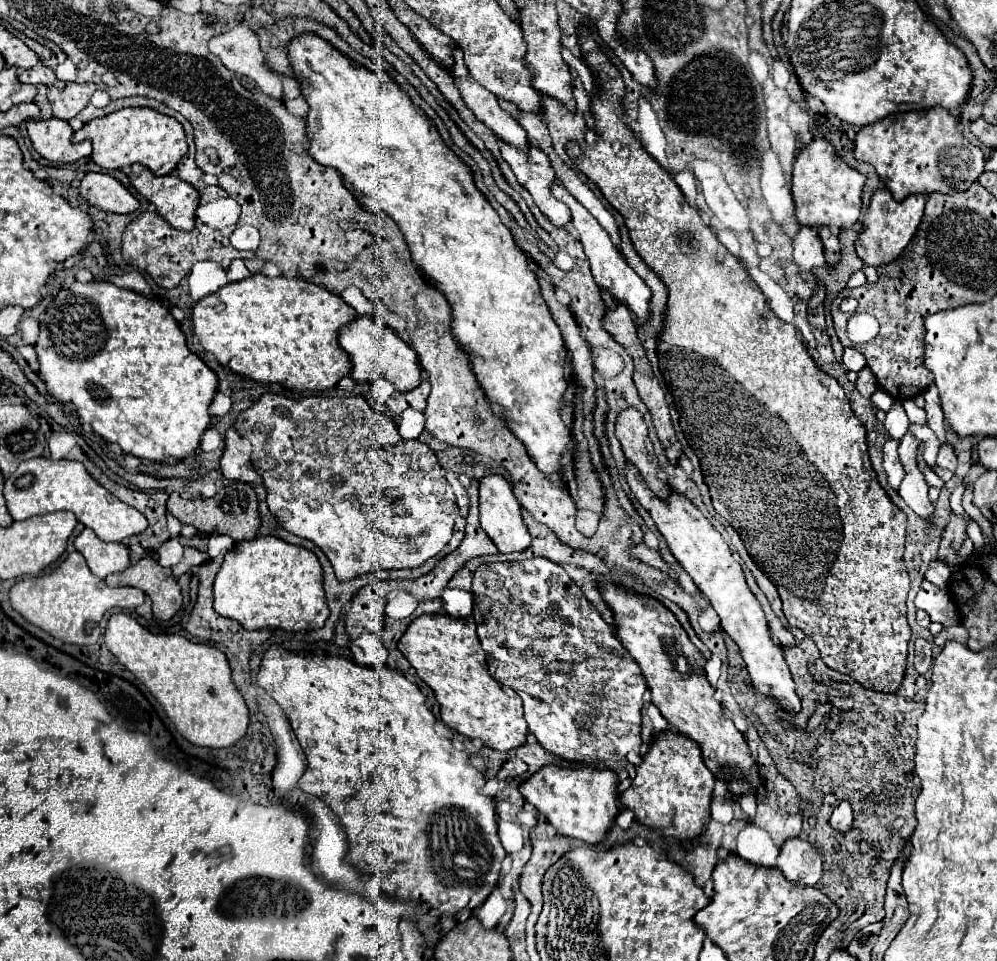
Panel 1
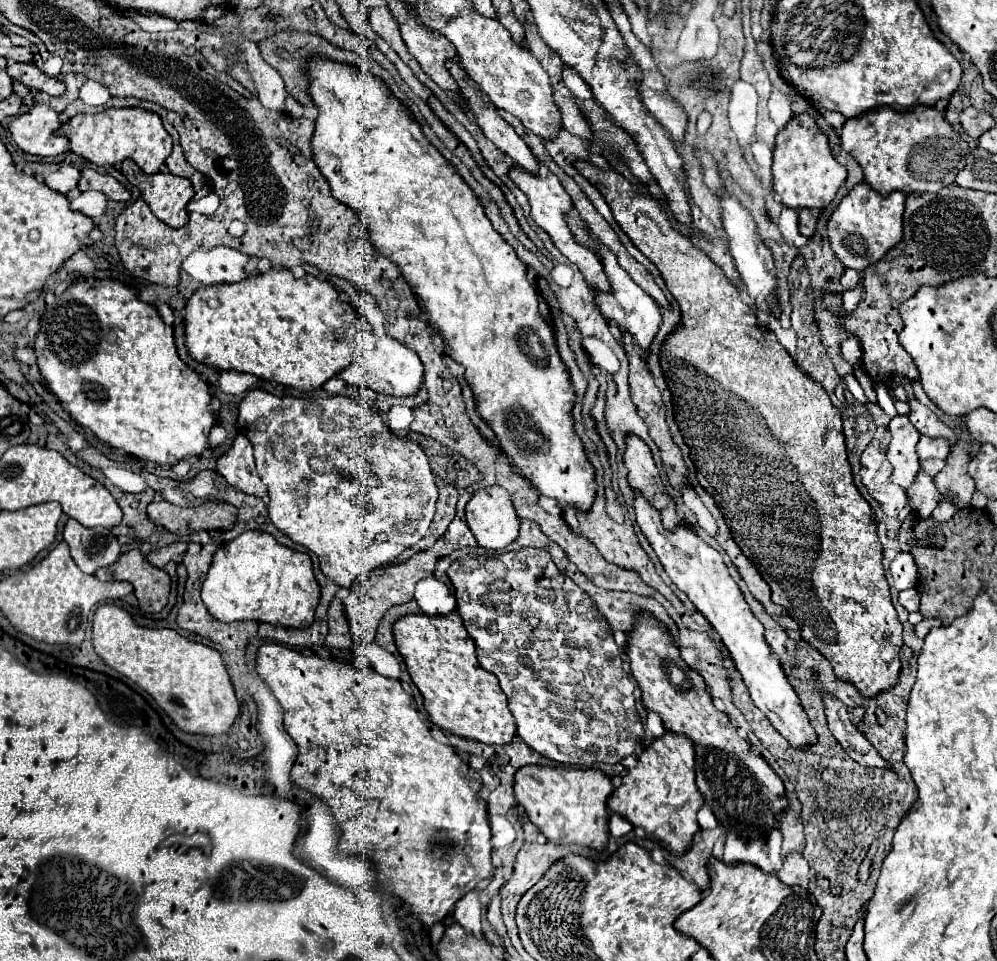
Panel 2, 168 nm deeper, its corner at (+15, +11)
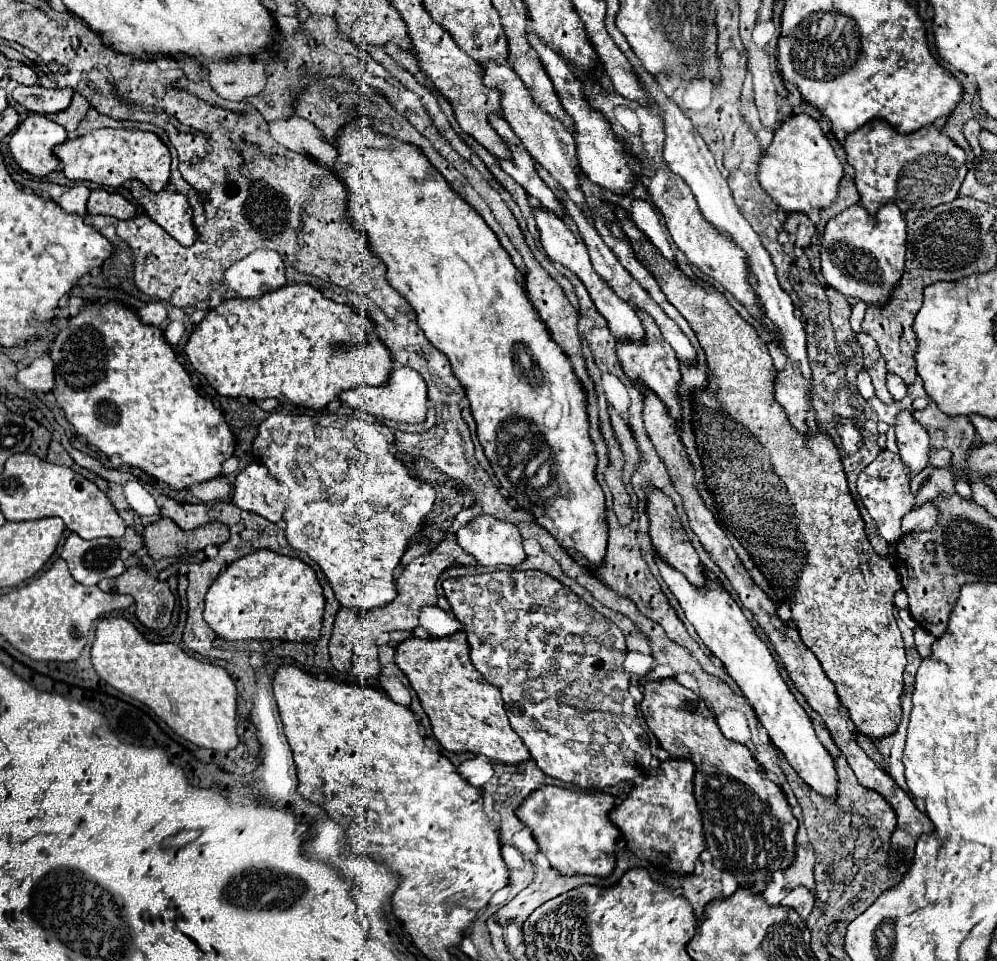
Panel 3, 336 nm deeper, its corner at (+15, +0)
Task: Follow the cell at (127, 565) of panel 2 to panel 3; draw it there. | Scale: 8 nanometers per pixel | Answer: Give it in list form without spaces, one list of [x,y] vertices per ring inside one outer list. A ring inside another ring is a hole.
[[[130,567],[120,577],[100,581],[98,587],[106,593],[132,595],[136,603],[136,617],[144,627],[164,629],[170,625],[174,595],[166,581],[150,577],[142,567]]]

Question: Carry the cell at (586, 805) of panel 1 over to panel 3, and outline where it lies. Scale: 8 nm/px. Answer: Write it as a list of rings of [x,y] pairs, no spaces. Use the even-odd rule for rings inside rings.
[[[544,785],[516,809],[516,815],[534,833],[540,851],[550,859],[550,865],[556,871],[562,875],[608,877],[616,865],[614,847],[620,839],[620,829],[608,819],[614,805],[614,797],[602,791],[570,791]]]

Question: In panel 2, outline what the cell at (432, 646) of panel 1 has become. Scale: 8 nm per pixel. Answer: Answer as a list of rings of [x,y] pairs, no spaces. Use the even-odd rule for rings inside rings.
[[[456,610],[442,616],[402,616],[394,622],[392,632],[408,674],[424,696],[424,708],[438,728],[484,744],[508,744],[512,740],[516,724],[512,722],[506,696],[496,676],[478,664],[476,646]]]

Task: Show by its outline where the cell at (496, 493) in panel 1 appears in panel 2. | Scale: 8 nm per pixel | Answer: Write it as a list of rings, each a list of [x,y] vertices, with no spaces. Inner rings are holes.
[[[502,486],[478,488],[466,504],[466,520],[482,548],[502,550],[518,538],[518,516]]]

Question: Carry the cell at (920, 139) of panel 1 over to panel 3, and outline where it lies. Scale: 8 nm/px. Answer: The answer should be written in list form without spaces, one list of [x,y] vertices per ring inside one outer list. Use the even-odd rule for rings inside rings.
[[[872,121],[846,137],[844,151],[846,151],[848,163],[856,171],[854,185],[860,195],[860,205],[870,213],[870,217],[876,215],[880,205],[890,203],[890,201],[894,201],[902,213],[908,209],[930,209],[930,207],[936,207],[942,203],[950,203],[958,197],[958,189],[968,173],[964,151],[950,137],[946,137],[942,131],[938,131],[934,125],[922,127],[922,129],[914,131],[912,135],[898,135],[886,123]]]

